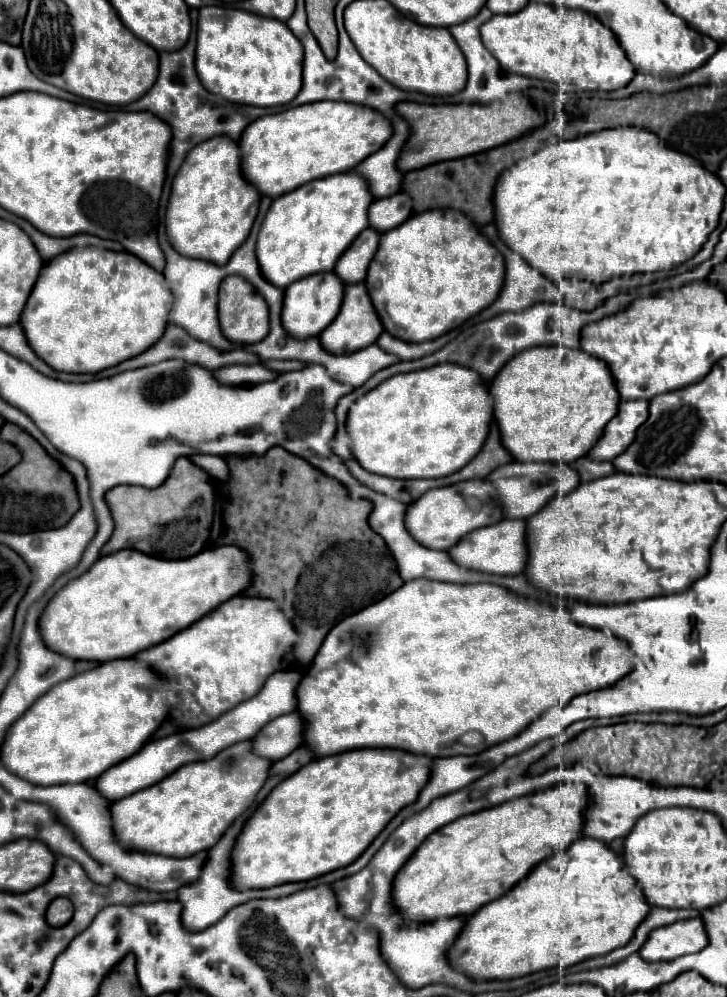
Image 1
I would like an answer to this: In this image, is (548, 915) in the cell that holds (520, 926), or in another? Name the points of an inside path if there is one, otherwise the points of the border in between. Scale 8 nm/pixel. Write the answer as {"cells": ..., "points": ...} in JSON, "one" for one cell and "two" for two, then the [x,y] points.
{"cells":"one","points":[[533,916]]}

